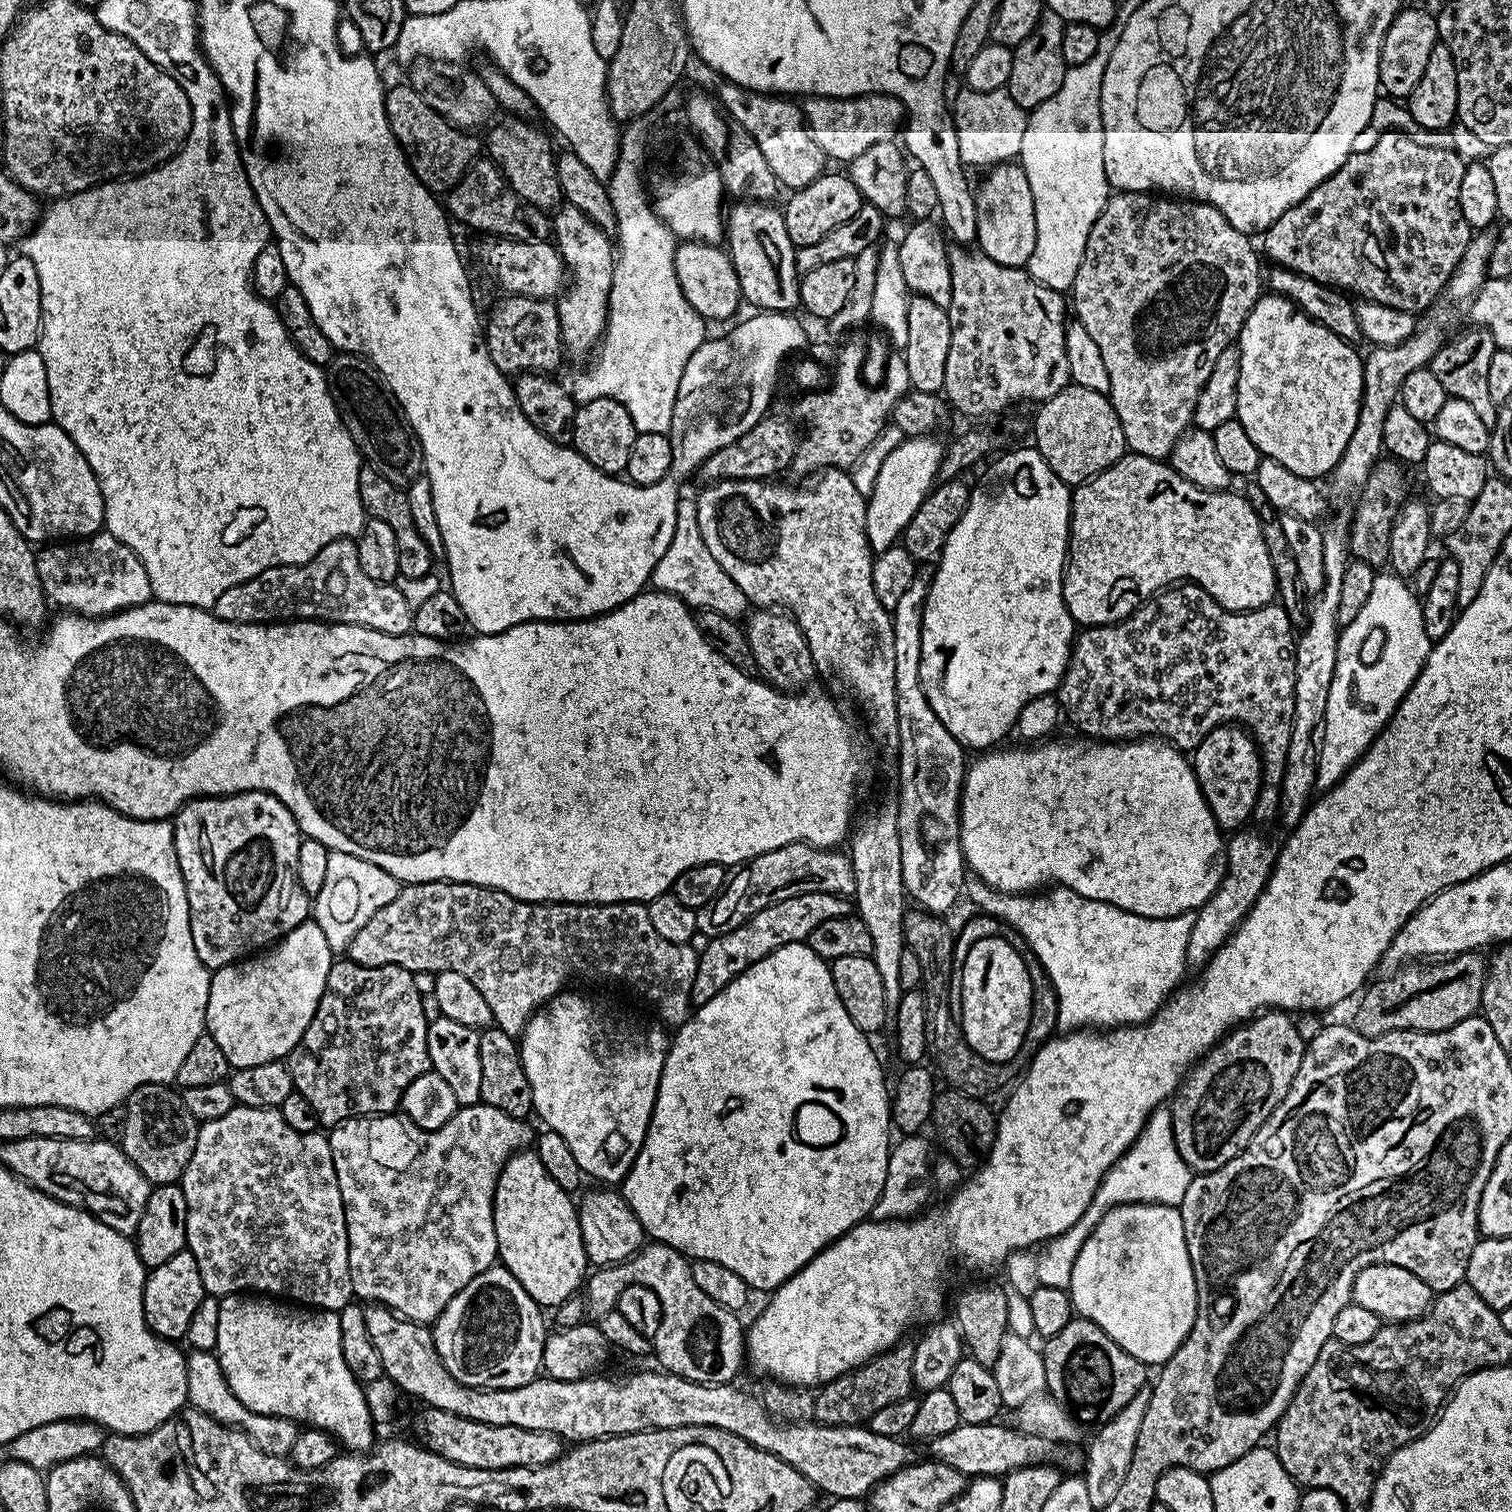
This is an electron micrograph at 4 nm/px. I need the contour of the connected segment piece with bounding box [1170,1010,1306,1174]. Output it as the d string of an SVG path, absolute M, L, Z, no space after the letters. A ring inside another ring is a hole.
M1265 1010L1252 1017L1251 1020L1235 1027L1215 1048L1204 1053L1192 1065L1183 1082L1171 1097L1170 1109L1173 1120L1174 1142L1178 1153L1187 1162L1193 1173L1213 1172L1230 1158L1234 1158L1258 1134L1258 1130L1274 1114L1274 1110L1286 1098L1290 1086L1294 1082L1294 1074L1298 1074L1298 1066L1302 1066L1306 1042L1298 1034L1295 1019L1289 1013L1279 1010Z

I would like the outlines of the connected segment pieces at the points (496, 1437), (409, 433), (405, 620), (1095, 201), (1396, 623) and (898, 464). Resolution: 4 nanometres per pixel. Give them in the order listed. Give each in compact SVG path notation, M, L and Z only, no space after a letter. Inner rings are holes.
M425 1407L420 1420L423 1443L432 1452L437 1452L455 1464L471 1468L517 1468L550 1464L562 1455L562 1441L552 1432L522 1430L518 1426L490 1426L450 1414L446 1410Z
M350 352L333 355L326 365L326 375L328 393L361 457L376 468L382 478L407 489L424 472L424 451L404 407L385 387L384 375L369 360Z
M352 538L330 542L310 562L305 564L283 564L270 570L262 570L254 578L238 586L230 586L210 609L212 615L235 624L274 624L289 620L318 620L329 624L353 624L381 632L387 636L407 636L412 632L413 605L396 589L395 583L374 582L362 570L358 562L356 541Z
M1115 27L1103 29L1098 38L1097 52L1087 62L1082 62L1082 66L1068 68L1058 94L1054 94L1054 98L1046 98L1046 102L1028 112L1028 125L1018 155L1018 163L1026 174L1026 182L1030 182L1036 223L1034 254L1030 254L1026 271L1039 284L1053 288L1061 294L1071 289L1074 274L1078 274L1078 266L1082 266L1082 254L1086 254L1086 238L1090 238L1090 230L1094 222L1098 222L1098 214L1102 214L1110 195L1106 166L1102 158L1104 131L1100 113L1100 91L1102 74L1106 74L1106 62L1110 62L1110 54L1114 46L1118 46L1119 37L1120 33Z
M1376 574L1370 598L1358 613L1358 618L1342 628L1338 642L1338 658L1334 666L1334 682L1330 682L1330 698L1326 701L1324 738L1320 746L1320 761L1316 775L1316 787L1332 788L1346 775L1374 738L1388 725L1396 707L1418 678L1422 666L1432 651L1433 641L1426 638L1426 626L1422 626L1422 604L1417 593L1406 583L1405 577L1395 574Z
M932 434L905 438L882 462L882 470L878 470L874 490L866 500L866 534L873 553L885 552L901 539L910 518L914 518L918 506L922 506L922 502L937 483L936 475L946 448L936 438Z

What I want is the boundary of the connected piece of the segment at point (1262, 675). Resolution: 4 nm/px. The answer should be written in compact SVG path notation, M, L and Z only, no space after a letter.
M1181 582L1169 586L1163 592L1157 592L1150 600L1145 600L1135 612L1126 620L1118 624L1101 624L1088 626L1075 637L1072 656L1068 659L1068 669L1062 678L1058 689L1058 699L1061 713L1077 728L1077 733L1088 738L1103 738L1108 742L1131 742L1145 738L1159 738L1181 752L1188 754L1195 750L1210 734L1214 726L1232 724L1243 726L1256 741L1262 765L1262 779L1260 793L1256 799L1255 819L1275 821L1280 814L1280 787L1282 778L1286 778L1286 762L1290 754L1290 734L1294 726L1294 678L1296 677L1296 640L1294 629L1287 617L1286 610L1279 602L1264 604L1261 608L1254 608L1251 612L1231 612L1226 610L1206 590L1191 582Z

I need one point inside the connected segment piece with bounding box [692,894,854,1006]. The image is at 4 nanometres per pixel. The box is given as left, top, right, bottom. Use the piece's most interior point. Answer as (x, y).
(788, 922)

